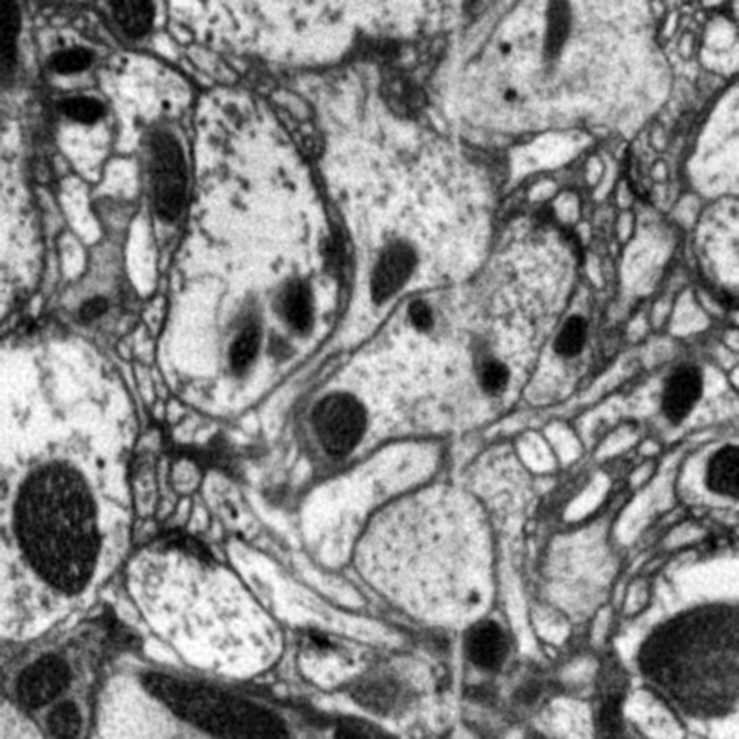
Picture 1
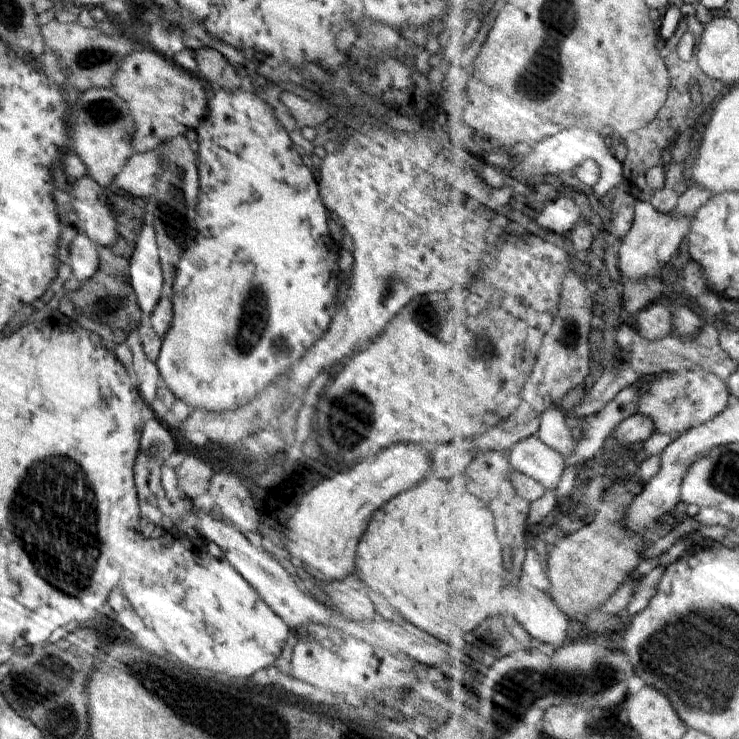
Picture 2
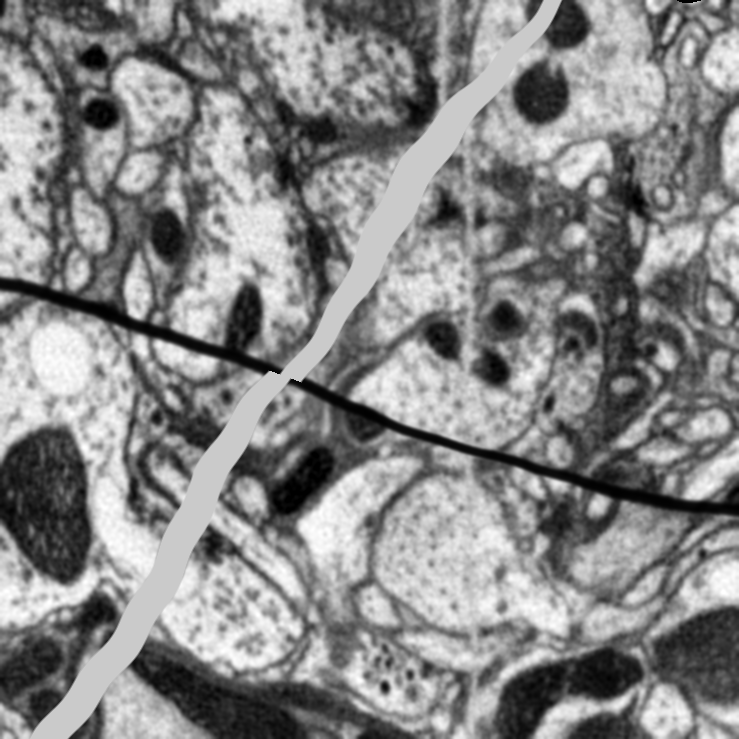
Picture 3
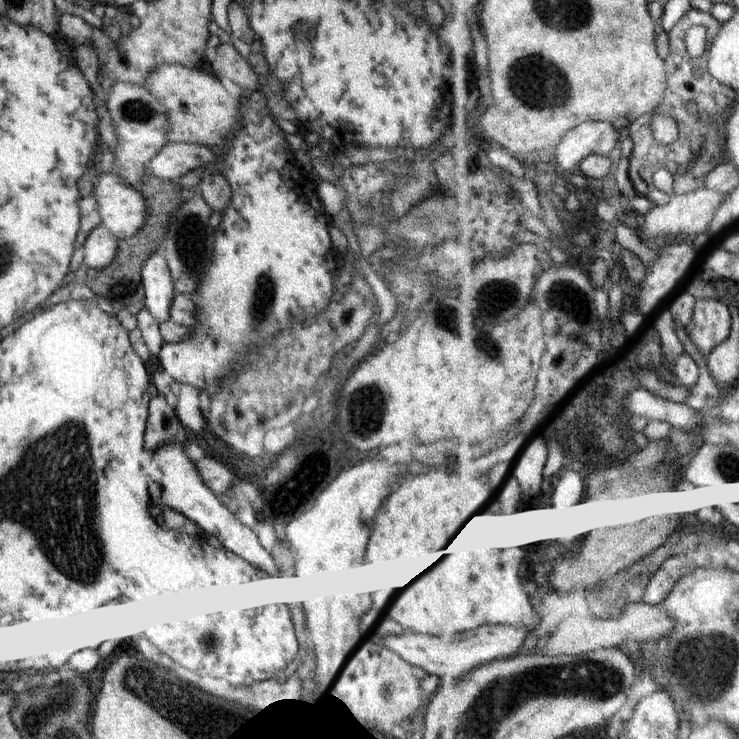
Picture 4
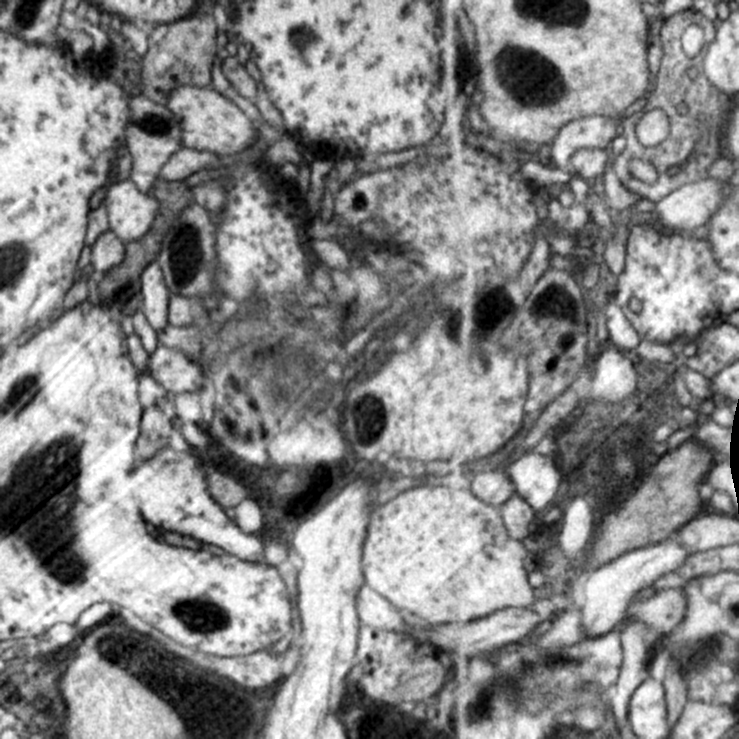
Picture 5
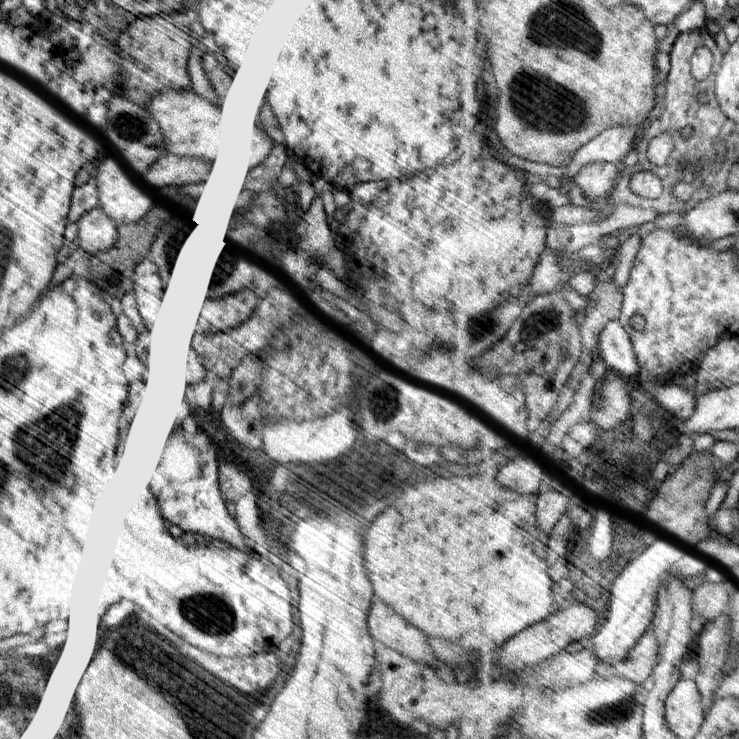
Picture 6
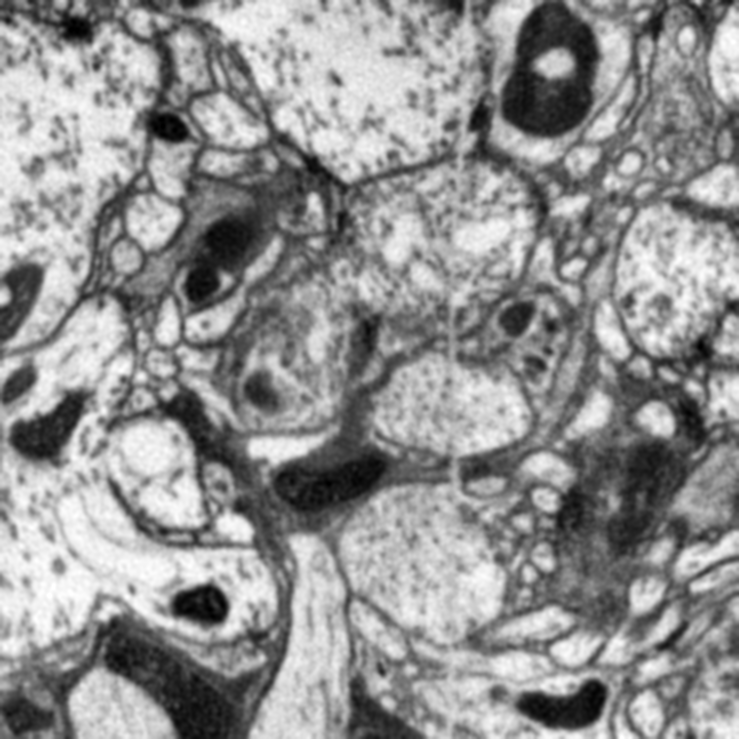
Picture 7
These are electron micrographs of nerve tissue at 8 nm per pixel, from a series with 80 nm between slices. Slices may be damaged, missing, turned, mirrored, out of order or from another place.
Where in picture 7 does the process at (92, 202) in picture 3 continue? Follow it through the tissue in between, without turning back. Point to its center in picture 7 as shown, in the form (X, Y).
(153, 222)

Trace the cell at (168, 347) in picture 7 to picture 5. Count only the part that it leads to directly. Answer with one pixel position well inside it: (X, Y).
(153, 287)

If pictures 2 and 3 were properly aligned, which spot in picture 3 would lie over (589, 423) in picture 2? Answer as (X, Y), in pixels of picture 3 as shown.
(601, 447)

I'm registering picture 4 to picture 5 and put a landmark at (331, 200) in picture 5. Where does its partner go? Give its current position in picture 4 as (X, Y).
(340, 204)

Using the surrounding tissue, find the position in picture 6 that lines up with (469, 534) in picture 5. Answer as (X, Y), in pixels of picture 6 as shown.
(500, 532)

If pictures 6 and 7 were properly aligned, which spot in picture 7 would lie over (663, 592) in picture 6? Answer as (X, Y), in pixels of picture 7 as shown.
(638, 602)

